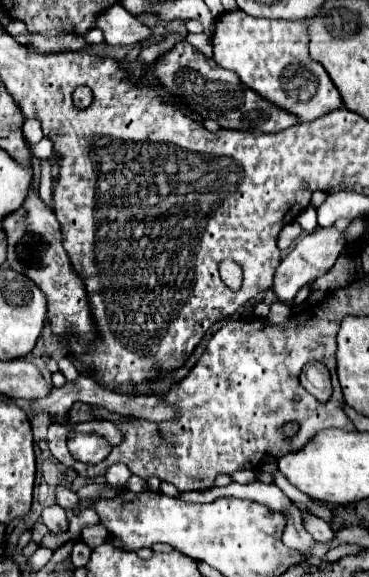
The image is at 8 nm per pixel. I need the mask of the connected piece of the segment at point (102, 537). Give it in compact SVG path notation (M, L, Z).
M97 523L97 525L91 525L91 527L83 527L81 541L85 545L89 545L91 549L95 549L97 545L103 545L107 541L107 535L109 533L105 531L105 527L101 527L101 523Z

